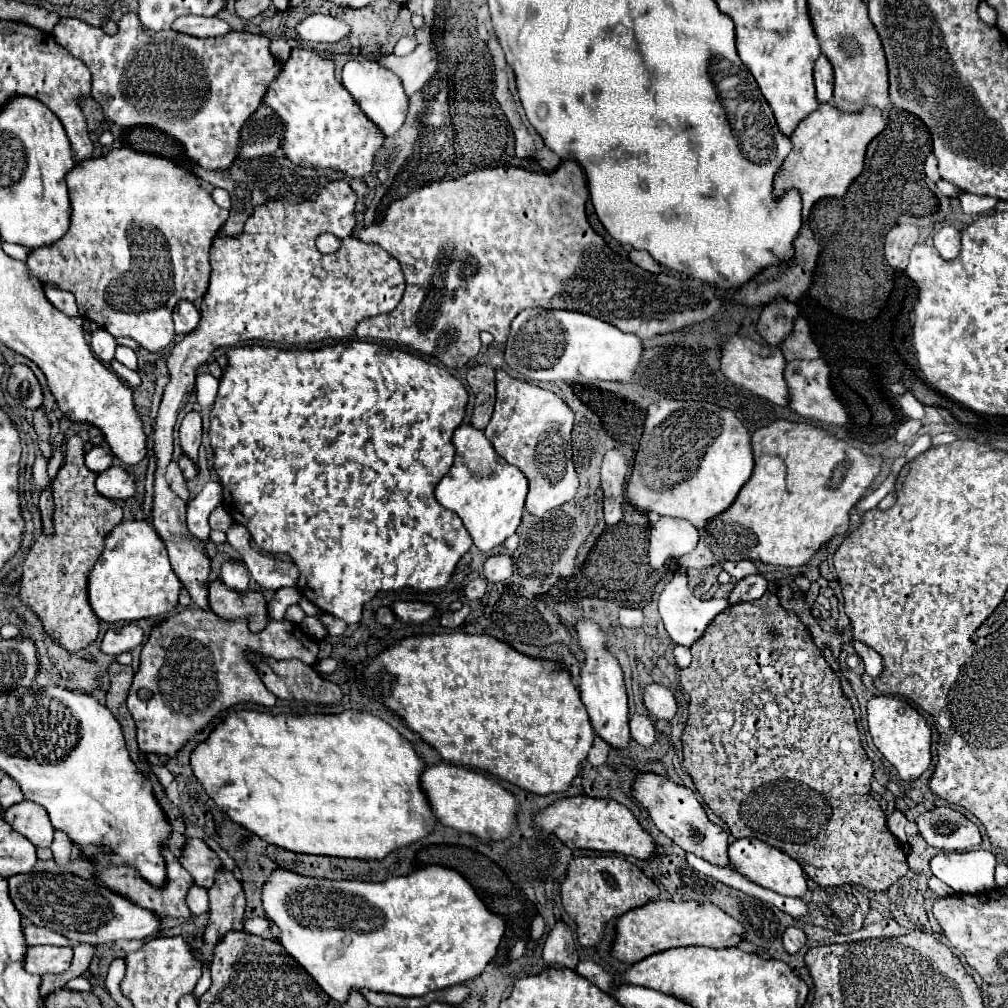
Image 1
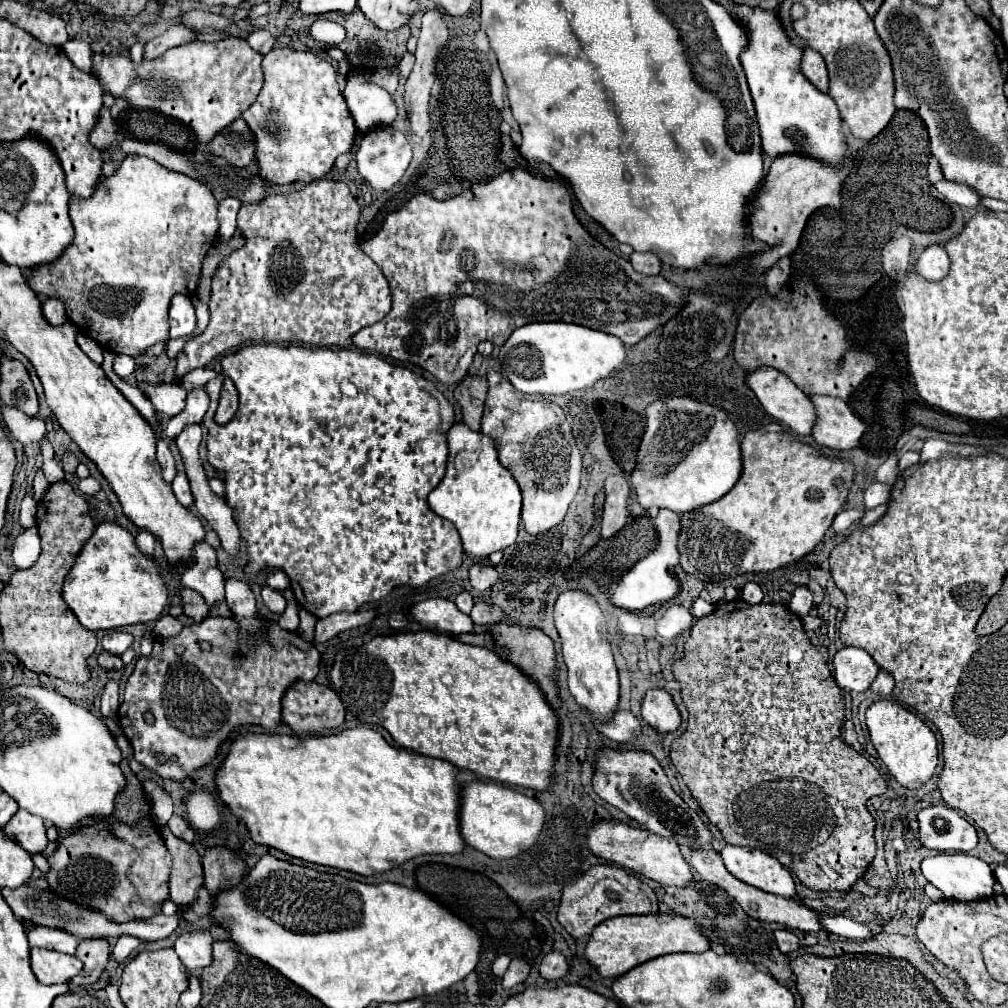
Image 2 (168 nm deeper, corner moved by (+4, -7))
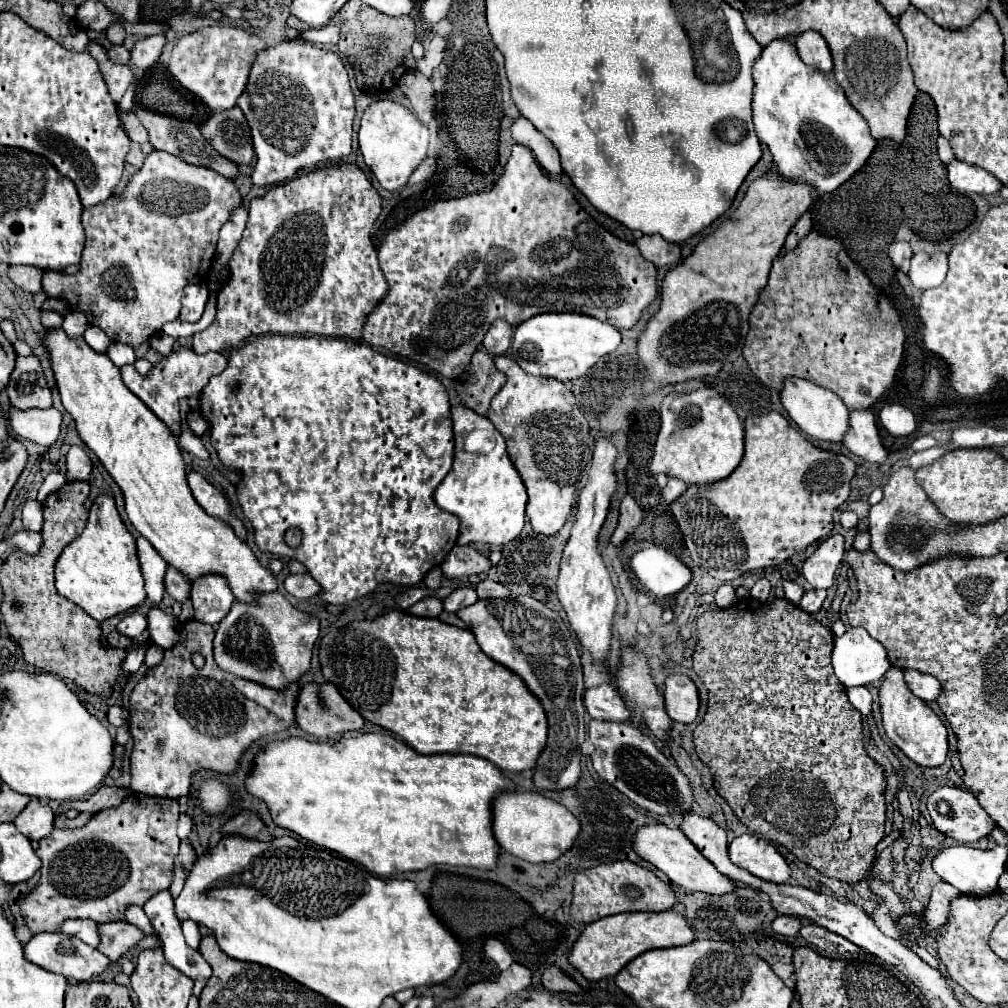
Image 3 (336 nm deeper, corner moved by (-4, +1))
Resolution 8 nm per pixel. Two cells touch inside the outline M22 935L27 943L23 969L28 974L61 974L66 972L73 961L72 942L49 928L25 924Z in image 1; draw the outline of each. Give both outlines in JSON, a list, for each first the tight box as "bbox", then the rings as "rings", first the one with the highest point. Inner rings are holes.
[{"bbox":[22,924,72,946],"rings":[[[25,924],[22,927],[22,935],[28,946],[35,945],[54,945],[54,946],[70,946],[72,942],[65,939],[61,934],[49,930],[49,928],[37,927],[35,925]]]},{"bbox":[23,945,74,974],"rings":[[[35,945],[28,946],[23,960],[23,969],[28,974],[61,974],[73,961],[74,951],[70,946]]]}]

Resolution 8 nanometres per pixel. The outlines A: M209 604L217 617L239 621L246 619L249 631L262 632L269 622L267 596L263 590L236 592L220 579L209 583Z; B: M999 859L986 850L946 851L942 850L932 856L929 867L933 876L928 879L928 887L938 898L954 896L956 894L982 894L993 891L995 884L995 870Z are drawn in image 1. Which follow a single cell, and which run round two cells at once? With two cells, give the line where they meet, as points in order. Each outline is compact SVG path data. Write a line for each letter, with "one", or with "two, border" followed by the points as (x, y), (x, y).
A: one
B: two, border (933, 875), (941, 879), (956, 893)

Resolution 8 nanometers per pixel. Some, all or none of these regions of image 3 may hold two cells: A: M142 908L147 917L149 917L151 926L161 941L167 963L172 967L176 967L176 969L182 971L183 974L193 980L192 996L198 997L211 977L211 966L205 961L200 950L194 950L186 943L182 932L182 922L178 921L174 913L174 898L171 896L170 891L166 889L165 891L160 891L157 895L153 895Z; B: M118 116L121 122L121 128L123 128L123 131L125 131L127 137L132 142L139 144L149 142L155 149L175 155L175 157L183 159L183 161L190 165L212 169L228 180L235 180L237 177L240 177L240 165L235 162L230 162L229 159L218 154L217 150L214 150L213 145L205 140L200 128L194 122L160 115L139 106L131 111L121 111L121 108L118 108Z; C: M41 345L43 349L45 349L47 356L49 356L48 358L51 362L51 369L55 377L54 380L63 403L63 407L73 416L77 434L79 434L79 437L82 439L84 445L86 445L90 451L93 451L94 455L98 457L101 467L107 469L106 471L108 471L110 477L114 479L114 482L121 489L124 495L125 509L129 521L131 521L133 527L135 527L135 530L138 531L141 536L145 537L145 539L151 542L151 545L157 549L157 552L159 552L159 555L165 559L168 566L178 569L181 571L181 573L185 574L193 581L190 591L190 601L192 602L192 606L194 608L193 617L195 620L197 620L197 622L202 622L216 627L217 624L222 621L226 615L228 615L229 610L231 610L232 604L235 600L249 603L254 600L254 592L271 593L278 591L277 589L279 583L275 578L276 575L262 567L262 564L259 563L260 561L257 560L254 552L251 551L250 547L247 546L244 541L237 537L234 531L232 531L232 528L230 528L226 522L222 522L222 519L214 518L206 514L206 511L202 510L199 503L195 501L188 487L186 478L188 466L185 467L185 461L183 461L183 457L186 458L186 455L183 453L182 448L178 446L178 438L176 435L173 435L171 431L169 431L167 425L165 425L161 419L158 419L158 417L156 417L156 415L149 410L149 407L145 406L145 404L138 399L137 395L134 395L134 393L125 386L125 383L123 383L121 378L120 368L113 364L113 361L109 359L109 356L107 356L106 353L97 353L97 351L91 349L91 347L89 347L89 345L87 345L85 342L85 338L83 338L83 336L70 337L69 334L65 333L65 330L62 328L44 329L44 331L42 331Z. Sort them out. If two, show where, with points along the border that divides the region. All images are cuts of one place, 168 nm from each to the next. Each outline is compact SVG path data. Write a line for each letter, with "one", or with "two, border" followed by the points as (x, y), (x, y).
A: one
B: two, border (135, 109), (136, 117), (146, 131), (148, 141)
C: two, border (193, 581), (203, 574), (220, 574), (225, 578), (229, 589), (236, 599)

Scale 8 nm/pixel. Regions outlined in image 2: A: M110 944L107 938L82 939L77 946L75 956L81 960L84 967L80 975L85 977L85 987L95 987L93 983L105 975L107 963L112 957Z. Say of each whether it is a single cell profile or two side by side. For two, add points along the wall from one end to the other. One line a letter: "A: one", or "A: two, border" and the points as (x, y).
A: one

